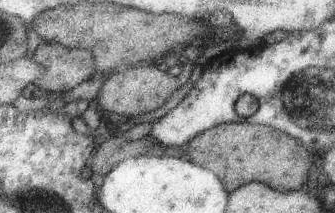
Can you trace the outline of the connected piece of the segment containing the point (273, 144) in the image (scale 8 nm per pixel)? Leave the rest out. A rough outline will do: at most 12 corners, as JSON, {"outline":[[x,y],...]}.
{"outline":[[221,123],[184,144],[230,193],[298,191],[309,156],[269,126]]}

